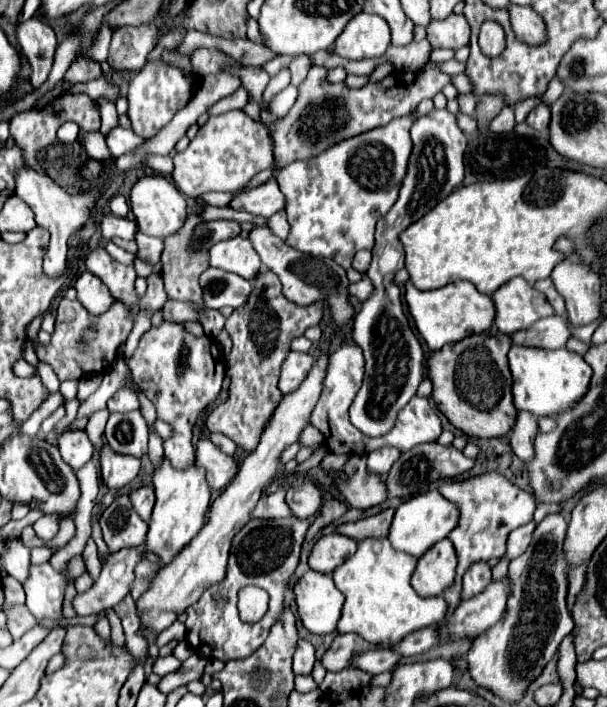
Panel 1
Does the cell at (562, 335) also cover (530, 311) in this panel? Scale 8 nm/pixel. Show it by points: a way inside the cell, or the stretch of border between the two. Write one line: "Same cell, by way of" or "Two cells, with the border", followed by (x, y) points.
Two cells, with the border (511, 336), (511, 334), (516, 334), (516, 331), (528, 329), (528, 327), (531, 327), (534, 323), (539, 322), (540, 319), (545, 319), (555, 314)

